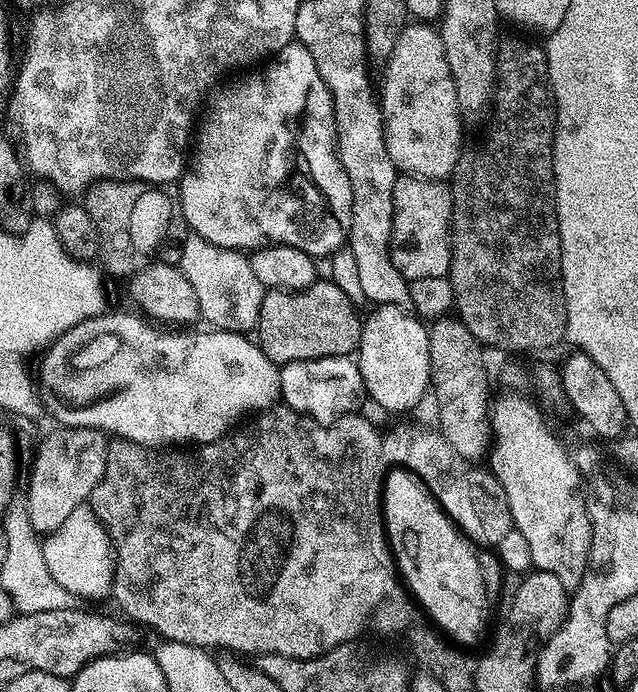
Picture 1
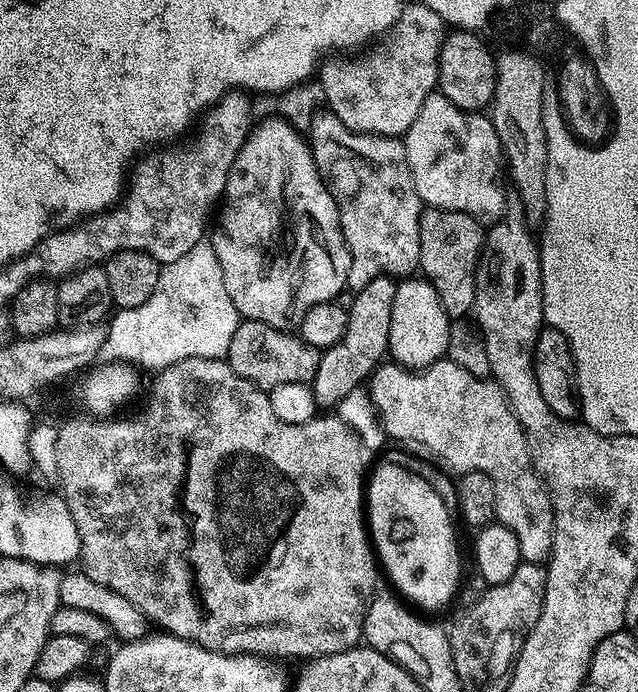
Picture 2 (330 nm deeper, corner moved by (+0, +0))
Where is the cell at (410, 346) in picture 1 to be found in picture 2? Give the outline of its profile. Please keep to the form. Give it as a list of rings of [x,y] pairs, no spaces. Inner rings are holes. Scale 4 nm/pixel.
[[[423,278],[401,279],[396,285],[394,310],[390,314],[388,351],[391,359],[401,368],[426,369],[437,360],[445,359],[450,336],[450,317],[446,314],[438,298],[438,290],[434,290],[432,283]]]

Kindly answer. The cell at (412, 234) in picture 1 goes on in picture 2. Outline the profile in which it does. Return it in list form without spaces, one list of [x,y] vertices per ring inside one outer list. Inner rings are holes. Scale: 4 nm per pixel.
[[[430,207],[421,211],[418,268],[423,279],[438,290],[438,298],[450,318],[467,317],[476,307],[476,269],[480,267],[485,235],[485,229],[470,214]]]

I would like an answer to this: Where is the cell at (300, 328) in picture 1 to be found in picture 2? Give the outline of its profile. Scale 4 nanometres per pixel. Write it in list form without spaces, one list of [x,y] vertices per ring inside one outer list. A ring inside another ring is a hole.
[[[241,319],[240,325],[234,330],[234,338],[230,338],[226,359],[234,374],[262,389],[271,390],[286,382],[311,382],[318,374],[320,354],[321,349],[307,344],[295,331],[266,326],[266,322]]]

